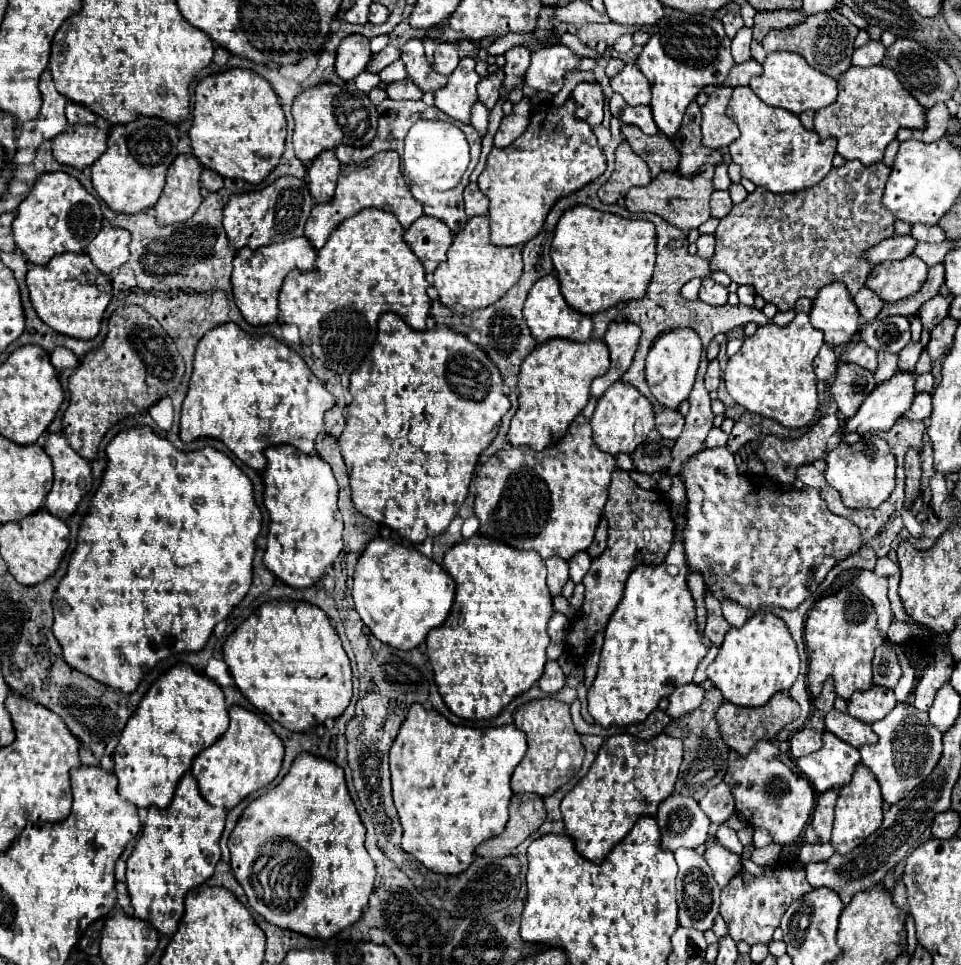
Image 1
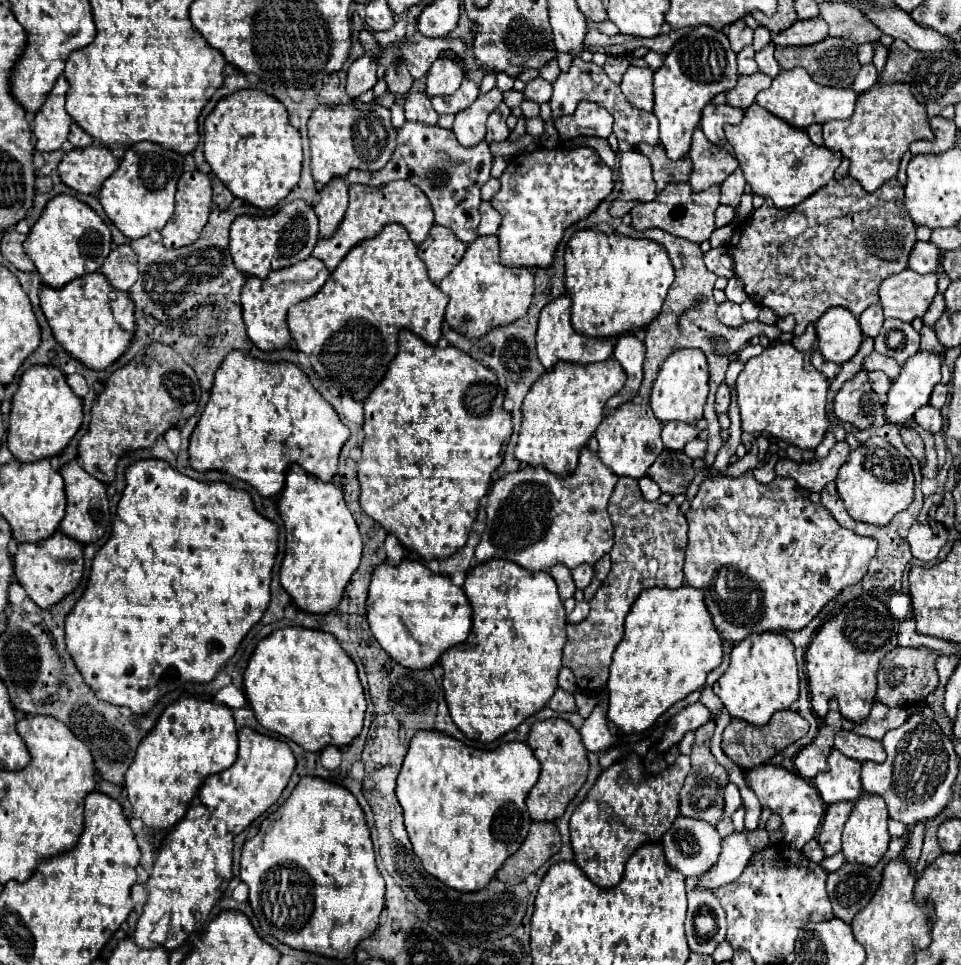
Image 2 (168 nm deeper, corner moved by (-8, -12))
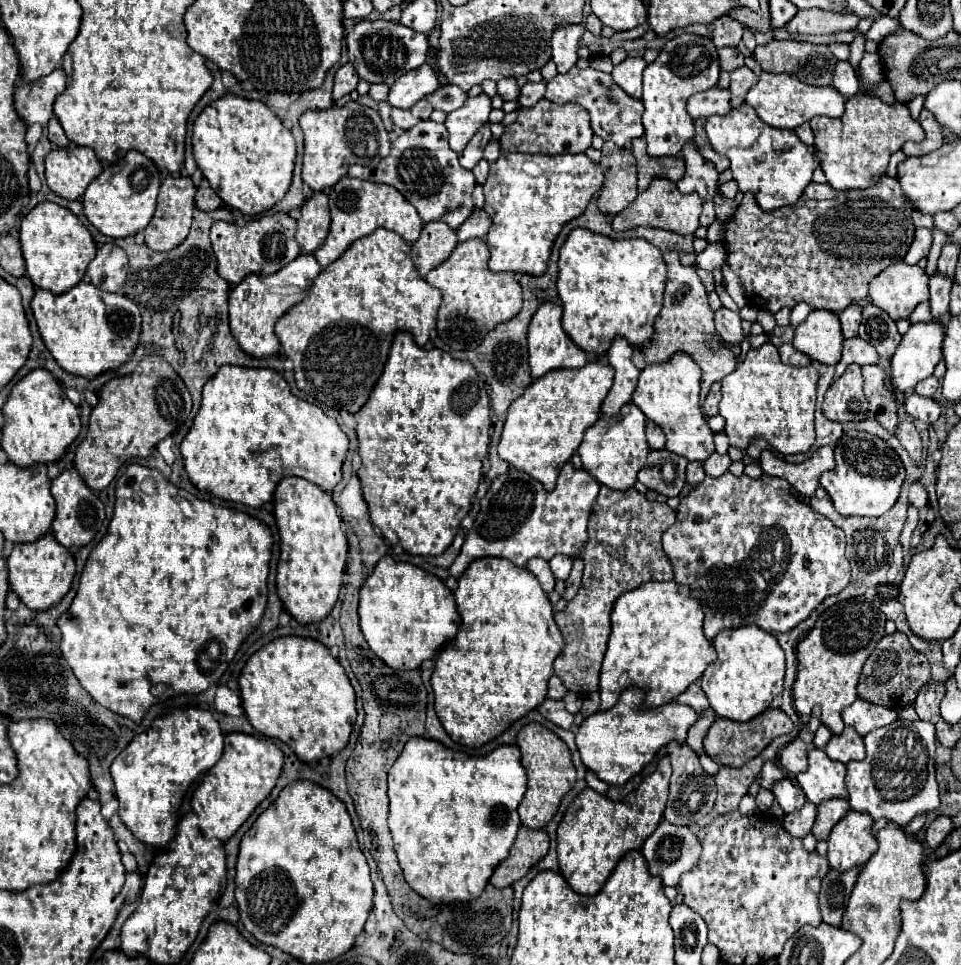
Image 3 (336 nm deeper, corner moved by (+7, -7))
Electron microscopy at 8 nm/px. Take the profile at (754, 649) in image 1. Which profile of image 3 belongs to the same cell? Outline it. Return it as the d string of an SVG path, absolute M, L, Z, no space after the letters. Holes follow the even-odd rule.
M757 625L725 629L713 639L713 645L717 649L717 661L703 673L701 689L719 717L731 721L751 721L783 691L785 653L775 635Z

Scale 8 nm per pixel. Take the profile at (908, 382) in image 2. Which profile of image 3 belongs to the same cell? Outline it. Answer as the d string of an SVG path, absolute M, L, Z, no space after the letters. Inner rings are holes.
M925 321L925 323L913 323L909 331L903 335L895 355L891 357L891 371L893 371L893 387L901 393L911 393L915 385L933 375L935 365L941 361L941 343L943 343L943 325L941 321Z

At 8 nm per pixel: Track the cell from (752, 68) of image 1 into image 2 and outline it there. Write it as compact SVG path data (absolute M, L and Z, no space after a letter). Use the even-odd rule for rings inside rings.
M756 72L752 76L740 76L738 84L726 92L726 100L728 100L728 104L744 110L754 102L756 94L760 90L766 90L770 84L772 84L772 78L762 72Z

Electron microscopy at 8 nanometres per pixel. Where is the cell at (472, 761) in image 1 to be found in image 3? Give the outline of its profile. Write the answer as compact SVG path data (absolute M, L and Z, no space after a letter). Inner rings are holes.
M411 737L407 743L405 743L405 749L403 753L397 757L395 765L391 767L389 771L389 789L387 789L387 795L389 795L389 829L391 829L391 835L393 835L393 841L395 841L395 853L399 857L399 865L405 873L405 879L407 883L425 899L433 901L435 905L449 905L449 903L455 903L455 901L471 901L475 897L481 895L481 891L485 889L485 885L489 883L489 877L493 875L495 867L509 857L509 849L515 841L515 835L517 835L517 829L521 827L519 823L519 815L517 815L517 807L525 795L525 789L527 789L527 779L525 779L525 769L521 765L521 755L519 755L519 747L517 745L503 745L503 747L497 747L495 751L491 751L489 755L485 757L471 757L463 751L453 751L453 749L447 749L445 745L441 745L439 741L433 741L433 739L427 739L427 737Z

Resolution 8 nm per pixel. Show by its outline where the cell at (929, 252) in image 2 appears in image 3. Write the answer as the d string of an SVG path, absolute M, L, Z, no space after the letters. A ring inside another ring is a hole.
M917 229L915 231L915 241L909 247L907 255L905 255L905 263L907 265L915 265L921 257L927 257L929 249L931 249L933 237L931 237L931 229Z

